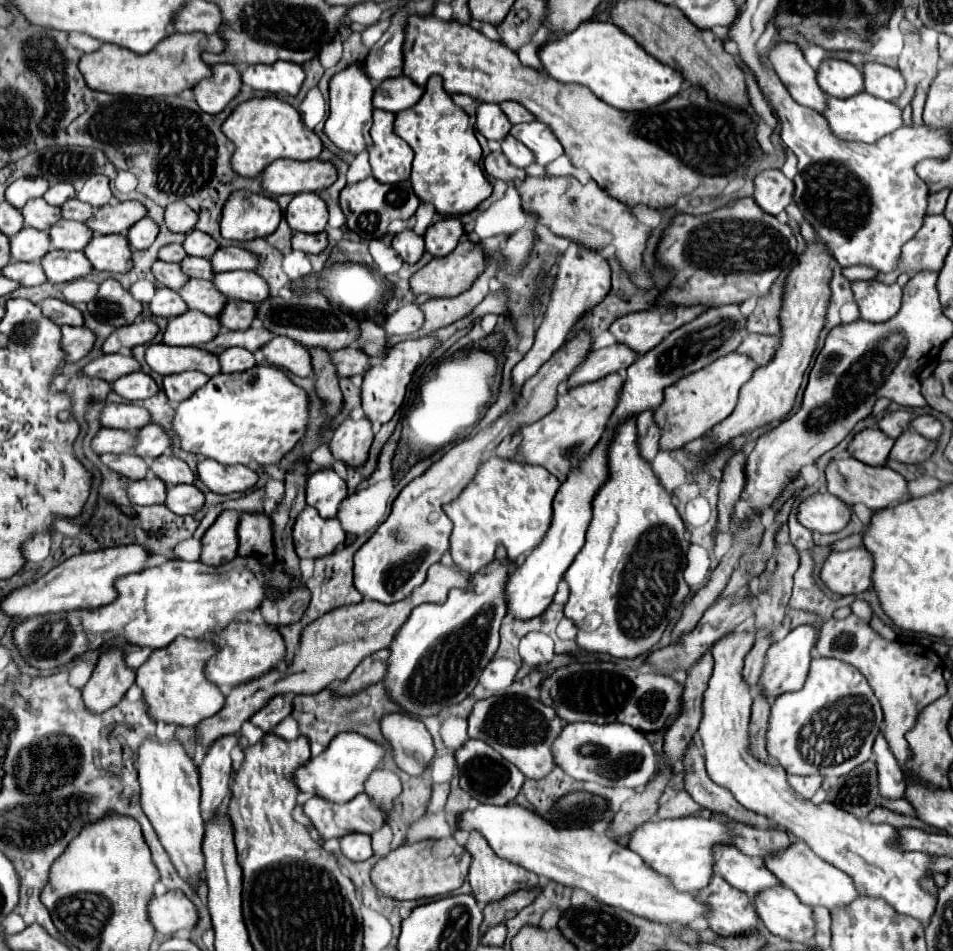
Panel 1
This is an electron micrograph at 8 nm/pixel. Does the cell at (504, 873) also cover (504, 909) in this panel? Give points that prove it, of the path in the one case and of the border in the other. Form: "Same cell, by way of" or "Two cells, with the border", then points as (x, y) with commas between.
Two cells, with the border (483, 906), (493, 902), (499, 902), (499, 900), (504, 900), (507, 896), (516, 895), (516, 893), (520, 891), (533, 891), (534, 889), (541, 887)

